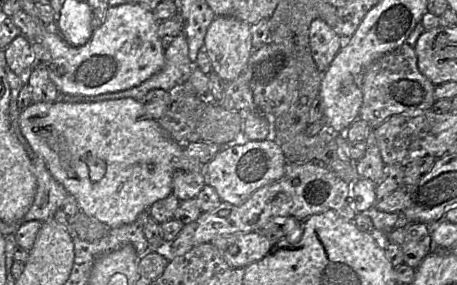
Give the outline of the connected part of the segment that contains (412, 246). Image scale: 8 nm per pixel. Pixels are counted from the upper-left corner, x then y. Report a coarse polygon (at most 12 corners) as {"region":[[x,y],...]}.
{"region":[[404,220],[386,235],[416,269],[431,252],[431,225]]}

